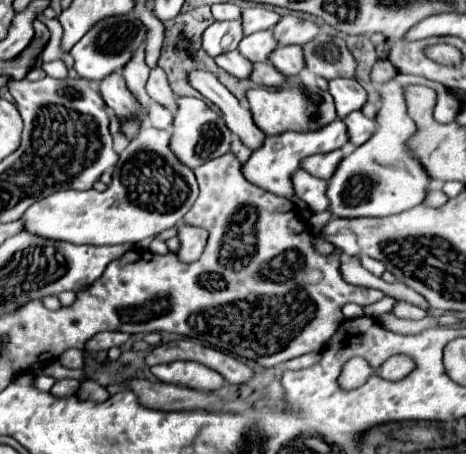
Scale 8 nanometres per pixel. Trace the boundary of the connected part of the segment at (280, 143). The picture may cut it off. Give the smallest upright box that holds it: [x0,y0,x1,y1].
[243,120,347,210]

